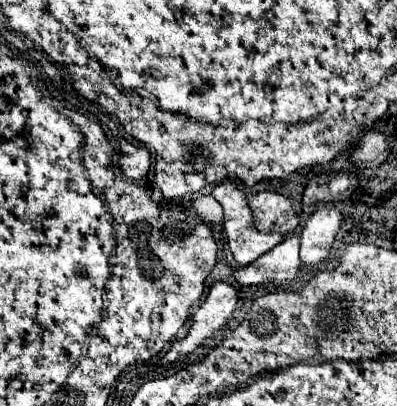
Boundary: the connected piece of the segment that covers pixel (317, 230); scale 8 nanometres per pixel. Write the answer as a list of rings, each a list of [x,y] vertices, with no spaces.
[[[320,205],[306,221],[300,233],[300,261],[318,263],[326,259],[342,223],[342,215],[336,209]]]

